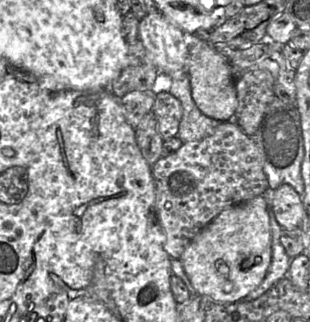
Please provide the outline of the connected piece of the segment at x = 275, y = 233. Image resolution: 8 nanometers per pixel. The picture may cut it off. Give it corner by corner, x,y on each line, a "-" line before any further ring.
268,187
268,189
262,195
267,201
269,222
271,228
271,264
261,284
242,299
248,299
253,296
255,296
255,299
257,299
258,297
262,296
266,291
268,291
280,279
288,277
288,269
290,266
291,259
286,254
283,245
280,242
280,236
283,229
277,222
275,214
271,207
271,191
272,189

